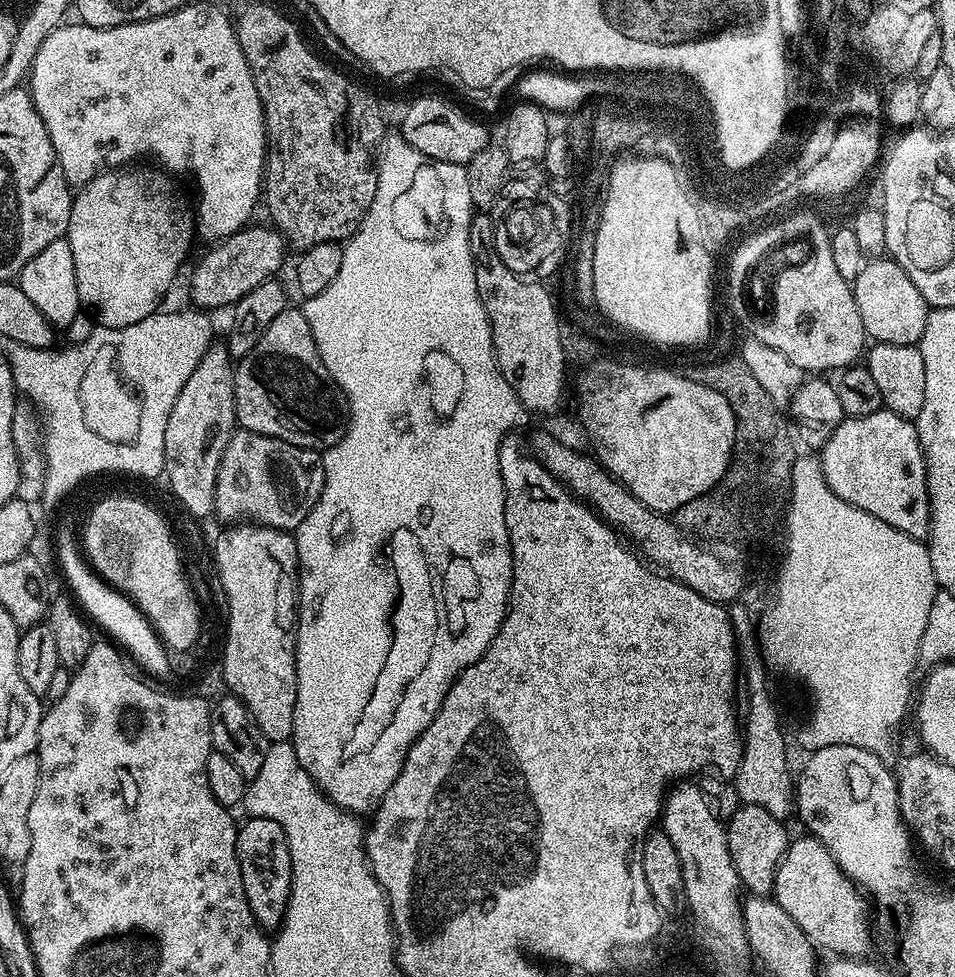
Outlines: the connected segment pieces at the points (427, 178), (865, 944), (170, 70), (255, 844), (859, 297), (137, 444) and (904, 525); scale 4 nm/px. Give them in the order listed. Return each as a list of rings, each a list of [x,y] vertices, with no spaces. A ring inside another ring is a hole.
[[[399,134],[385,135],[382,143],[378,148],[378,167],[376,168],[376,193],[374,194],[374,202],[370,202],[370,210],[366,214],[366,218],[360,223],[360,228],[353,235],[352,239],[347,241],[344,248],[344,257],[342,258],[342,270],[338,270],[338,275],[334,277],[334,282],[330,282],[330,286],[326,286],[326,290],[322,290],[322,294],[317,296],[309,296],[303,301],[302,310],[306,314],[306,322],[310,322],[310,334],[314,338],[314,342],[318,346],[318,354],[322,358],[322,362],[326,366],[326,370],[332,376],[332,381],[341,388],[344,392],[344,397],[348,399],[348,429],[346,434],[340,441],[334,445],[333,448],[327,449],[323,453],[322,459],[324,462],[324,485],[320,491],[318,502],[314,502],[314,506],[310,510],[310,514],[306,514],[306,518],[302,518],[302,522],[294,529],[294,539],[296,542],[296,557],[300,563],[298,569],[298,619],[296,621],[296,701],[294,702],[294,726],[292,727],[291,745],[294,754],[298,758],[298,762],[304,767],[306,774],[310,776],[313,783],[320,789],[324,795],[329,796],[330,799],[339,808],[344,808],[347,812],[354,812],[357,814],[375,813],[376,808],[382,802],[382,798],[386,798],[386,790],[390,790],[390,786],[394,786],[394,782],[398,778],[398,774],[404,765],[406,754],[410,750],[410,746],[422,734],[422,730],[426,726],[430,726],[430,722],[434,718],[434,714],[438,714],[438,710],[444,701],[444,695],[450,690],[450,686],[454,681],[461,676],[461,674],[468,669],[471,664],[478,662],[478,658],[488,649],[490,642],[495,638],[497,630],[502,626],[504,615],[508,613],[508,596],[512,592],[512,547],[510,546],[510,538],[508,537],[508,527],[506,526],[506,514],[504,513],[504,487],[502,486],[502,474],[500,473],[500,444],[504,441],[504,437],[513,431],[512,428],[520,420],[520,415],[525,415],[526,409],[521,404],[518,394],[514,394],[514,390],[510,386],[510,382],[506,382],[506,378],[502,374],[502,370],[496,361],[496,352],[492,348],[492,327],[488,321],[486,310],[482,306],[482,298],[478,294],[478,282],[474,278],[474,262],[470,254],[470,242],[468,241],[468,231],[472,225],[472,218],[474,209],[472,207],[472,199],[470,198],[470,178],[468,177],[467,167],[463,164],[451,164],[450,162],[442,162],[430,158],[426,154],[422,154],[418,150],[414,150],[414,146],[410,146],[410,142],[406,142],[404,137]],[[360,666],[372,666],[372,670],[376,672],[374,680],[372,680],[372,690],[366,696],[366,700],[362,702],[362,706],[370,706],[370,710],[364,714],[360,726],[366,726],[358,738],[358,742],[354,744],[342,744],[340,750],[326,750],[326,742],[322,736],[322,720],[318,722],[318,714],[320,714],[320,688],[322,682],[328,680],[326,674],[332,670],[346,670],[346,672],[354,672],[358,674],[362,668]]]
[[[804,834],[801,840],[793,839],[789,843],[776,871],[774,899],[778,906],[782,906],[782,910],[786,910],[786,914],[790,914],[790,918],[794,918],[794,922],[798,922],[802,934],[806,934],[806,938],[810,938],[817,949],[824,951],[825,948],[832,952],[828,954],[836,958],[864,958],[869,955],[868,951],[872,948],[872,928],[868,925],[869,901],[856,883],[840,869],[830,850],[815,836]]]
[[[189,2],[185,8],[174,10],[165,16],[153,16],[150,20],[123,24],[113,28],[92,28],[83,22],[65,22],[61,24],[38,50],[32,63],[30,73],[30,91],[32,101],[42,114],[42,122],[46,122],[46,130],[50,134],[50,142],[54,142],[56,160],[62,166],[62,174],[69,185],[83,186],[104,172],[111,172],[121,166],[131,165],[139,156],[149,156],[157,160],[165,173],[180,176],[192,176],[196,188],[200,191],[200,209],[194,212],[194,228],[208,239],[208,242],[219,242],[227,236],[241,231],[249,223],[248,220],[261,203],[264,186],[264,162],[268,151],[268,134],[264,127],[264,103],[260,101],[258,90],[254,86],[254,78],[250,74],[250,66],[246,62],[246,54],[242,54],[242,46],[238,46],[236,29],[229,13],[212,4],[196,4]]]
[[[253,816],[245,821],[236,833],[242,890],[246,890],[246,902],[257,924],[265,930],[276,930],[284,923],[284,916],[288,913],[288,895],[292,889],[292,863],[286,834],[282,834],[282,826],[270,818]]]
[[[869,259],[851,286],[854,302],[858,306],[858,318],[862,318],[865,337],[871,338],[877,344],[919,345],[922,330],[926,330],[926,318],[930,309],[926,298],[918,294],[918,286],[910,282],[910,274],[906,274],[906,270],[902,270],[896,260]]]
[[[157,310],[150,313],[142,322],[134,322],[134,326],[121,328],[101,328],[96,326],[93,333],[75,346],[67,346],[62,352],[52,348],[27,348],[13,340],[4,340],[3,359],[10,366],[10,374],[16,383],[17,393],[27,398],[42,413],[42,432],[44,450],[45,486],[42,497],[43,503],[56,504],[75,484],[83,482],[87,476],[96,476],[99,472],[129,472],[132,476],[145,476],[152,480],[164,470],[164,447],[166,446],[166,418],[170,418],[170,410],[174,410],[174,402],[178,394],[182,394],[182,386],[186,386],[186,378],[194,374],[194,366],[202,362],[202,354],[214,343],[212,336],[212,320],[207,311],[191,310],[192,312],[163,312]]]
[[[887,410],[849,416],[833,430],[818,455],[826,486],[842,502],[850,502],[850,506],[882,518],[882,522],[894,526],[894,530],[902,530],[902,534],[910,534],[910,538],[927,541],[932,521],[930,498],[924,455],[913,421]]]

